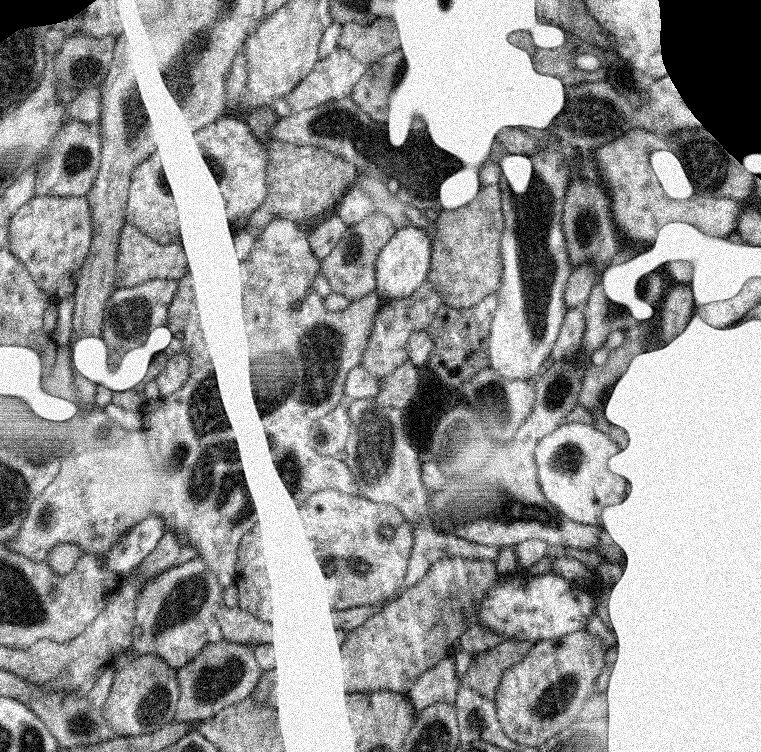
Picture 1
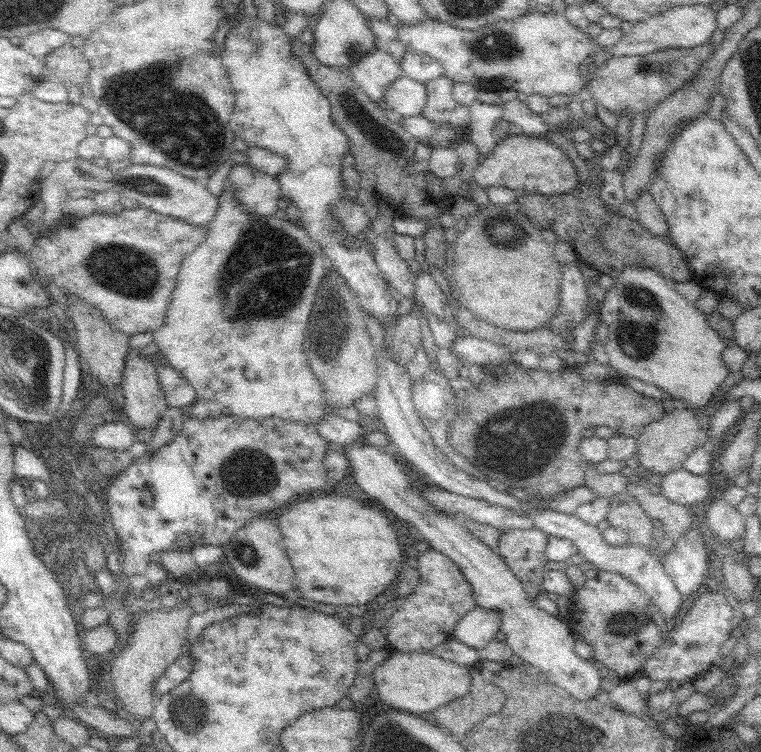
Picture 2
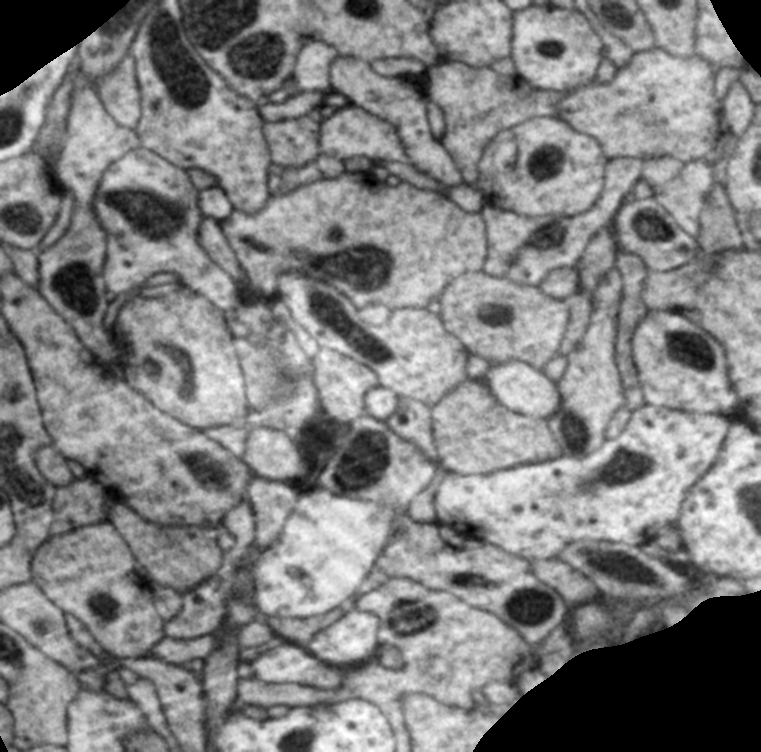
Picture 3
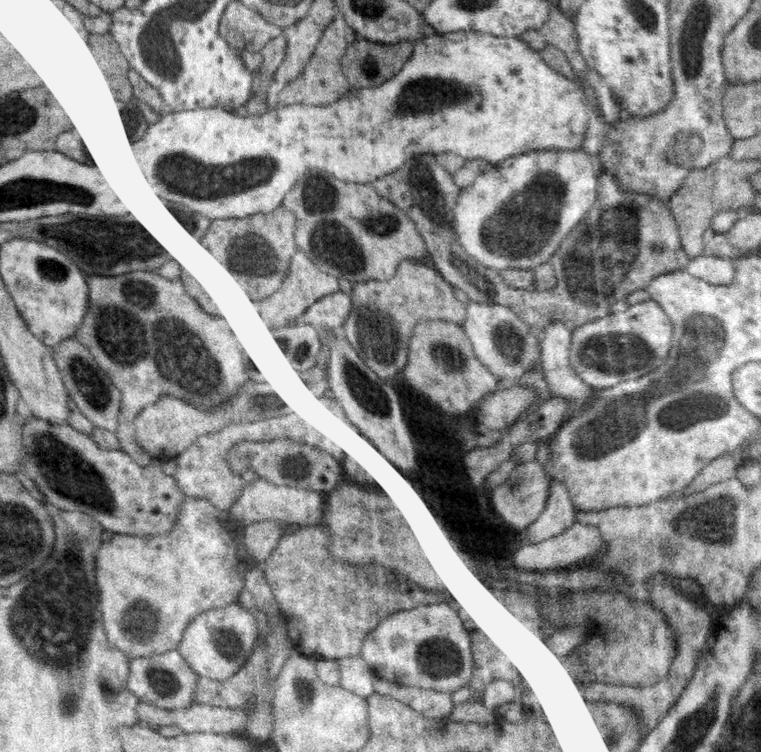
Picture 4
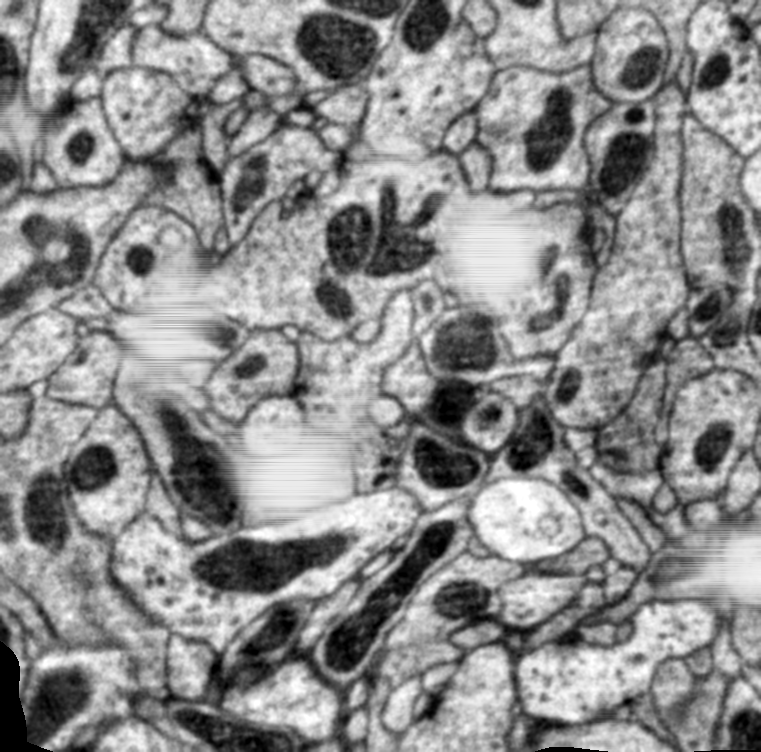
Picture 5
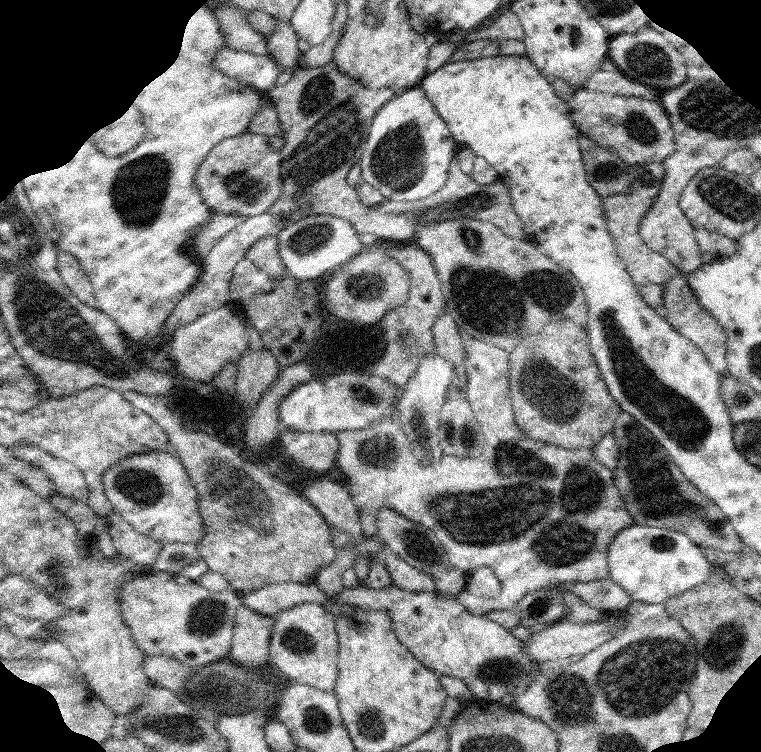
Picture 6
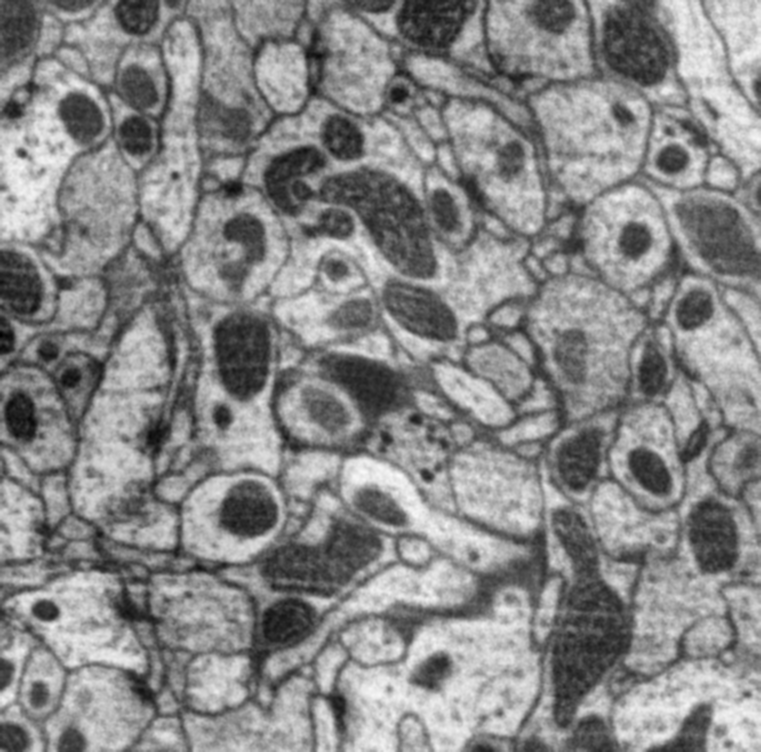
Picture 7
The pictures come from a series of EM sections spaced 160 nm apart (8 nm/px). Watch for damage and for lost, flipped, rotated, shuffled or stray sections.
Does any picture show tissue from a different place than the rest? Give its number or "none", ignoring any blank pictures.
2

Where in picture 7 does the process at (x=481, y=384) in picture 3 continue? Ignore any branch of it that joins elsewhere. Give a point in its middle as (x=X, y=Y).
(x=490, y=483)

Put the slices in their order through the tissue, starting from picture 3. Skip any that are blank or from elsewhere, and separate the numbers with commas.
3, 5, 1, 7, 6, 4

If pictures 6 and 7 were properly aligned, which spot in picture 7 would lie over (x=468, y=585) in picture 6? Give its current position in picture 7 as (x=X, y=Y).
(x=436, y=166)

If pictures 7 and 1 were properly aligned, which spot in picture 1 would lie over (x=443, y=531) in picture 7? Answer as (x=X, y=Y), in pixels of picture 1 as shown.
(x=533, y=277)

